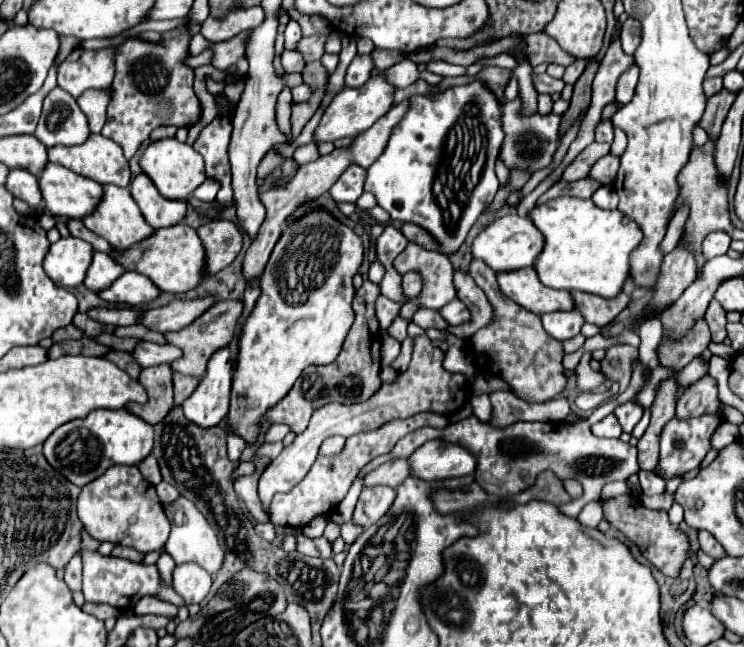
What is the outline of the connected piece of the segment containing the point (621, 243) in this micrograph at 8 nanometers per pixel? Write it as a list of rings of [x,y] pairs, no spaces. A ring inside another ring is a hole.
[[[554,198],[530,214],[536,228],[544,234],[546,246],[538,256],[538,278],[550,288],[580,290],[602,298],[616,298],[630,276],[630,254],[642,242],[640,226],[630,220],[624,224],[620,210],[602,210],[592,200]]]

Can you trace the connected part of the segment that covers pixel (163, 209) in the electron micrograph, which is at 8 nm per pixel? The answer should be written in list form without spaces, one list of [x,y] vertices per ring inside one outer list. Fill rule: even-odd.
[[[142,172],[132,180],[130,192],[134,202],[138,204],[142,216],[146,222],[158,230],[158,228],[168,228],[174,224],[184,222],[186,218],[186,200],[166,200],[162,194],[158,194],[156,186],[146,178]]]

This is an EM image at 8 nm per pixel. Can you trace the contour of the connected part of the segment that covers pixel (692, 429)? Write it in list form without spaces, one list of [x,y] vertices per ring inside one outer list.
[[[706,414],[702,418],[690,418],[688,422],[678,422],[676,418],[672,418],[672,422],[666,424],[660,438],[660,460],[656,466],[656,474],[668,482],[670,478],[680,478],[686,472],[694,470],[702,462],[702,458],[708,454],[710,436],[720,422],[722,422],[722,416],[710,418]]]

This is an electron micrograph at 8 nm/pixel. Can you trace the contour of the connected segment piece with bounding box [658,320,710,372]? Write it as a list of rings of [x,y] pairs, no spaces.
[[[704,320],[696,322],[694,330],[690,330],[690,334],[686,334],[686,338],[682,338],[682,342],[674,342],[674,344],[660,344],[660,364],[662,366],[672,366],[676,372],[682,370],[688,362],[692,362],[700,352],[704,352],[708,348],[710,342],[710,330],[706,326]]]

